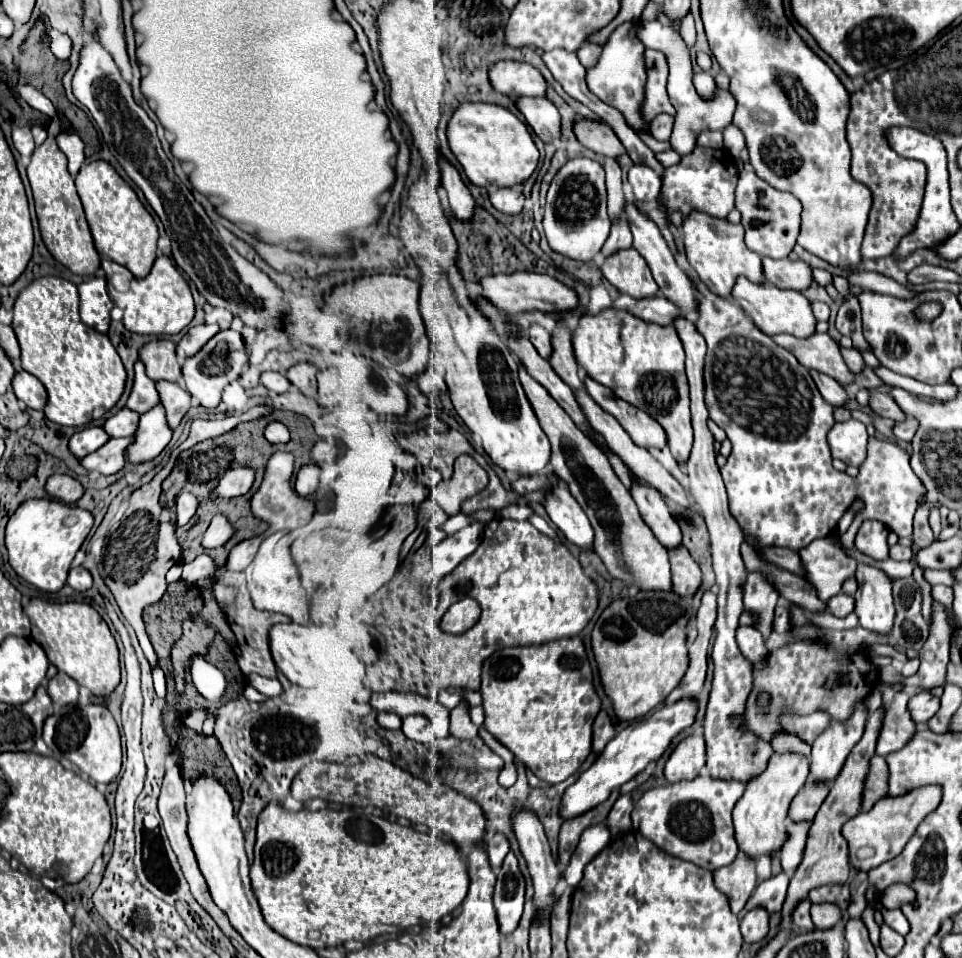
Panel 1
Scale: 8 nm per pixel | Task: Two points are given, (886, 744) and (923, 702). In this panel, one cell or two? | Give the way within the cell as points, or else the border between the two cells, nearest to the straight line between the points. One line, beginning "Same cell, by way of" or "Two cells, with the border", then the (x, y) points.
Two cells, with the border (911, 693), (909, 702), (907, 703), (907, 707), (911, 719), (916, 723), (916, 726), (918, 726)

